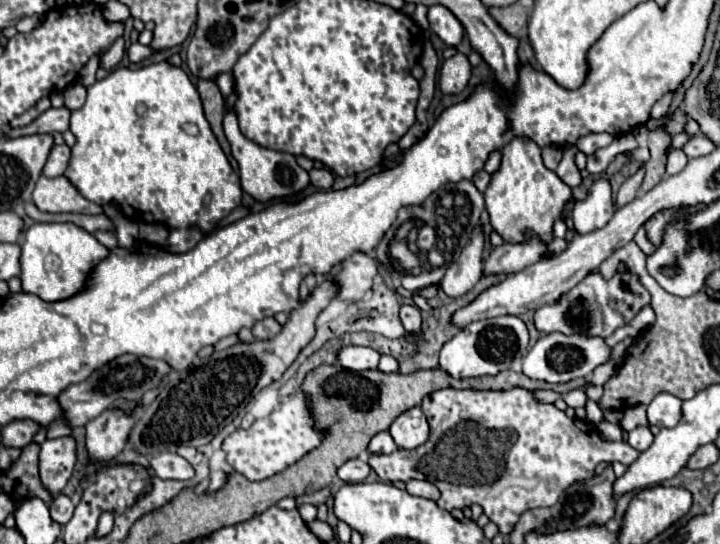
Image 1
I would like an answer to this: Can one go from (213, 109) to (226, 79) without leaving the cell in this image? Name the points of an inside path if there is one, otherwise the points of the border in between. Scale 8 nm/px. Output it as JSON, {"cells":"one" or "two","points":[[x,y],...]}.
{"cells":"two","points":[[215,81],[216,86],[220,89],[223,99],[225,100]]}

